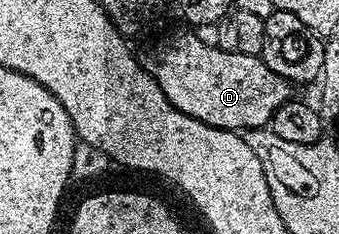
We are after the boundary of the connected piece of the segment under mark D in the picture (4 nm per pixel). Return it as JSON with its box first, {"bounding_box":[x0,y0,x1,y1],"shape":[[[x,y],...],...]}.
{"bounding_box":[141,31,293,129],"shape":[[[193,31],[179,33],[176,37],[167,37],[164,41],[157,42],[155,49],[142,54],[141,64],[147,72],[155,76],[155,82],[159,84],[161,91],[165,91],[165,99],[169,99],[169,103],[173,103],[177,111],[218,129],[262,129],[270,122],[273,111],[277,111],[277,107],[293,97],[292,86],[281,75],[277,75],[277,71],[269,71],[262,57],[210,49],[201,43],[201,39],[197,39]]]}

